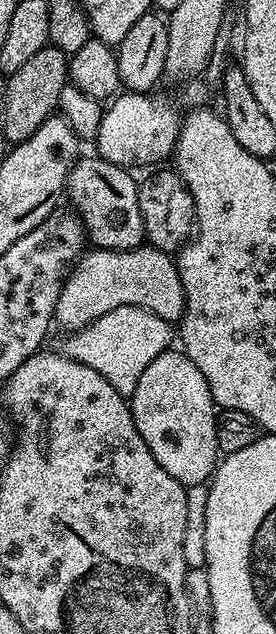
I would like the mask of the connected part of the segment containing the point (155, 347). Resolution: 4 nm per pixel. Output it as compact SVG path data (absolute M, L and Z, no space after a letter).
M119 306L99 318L95 318L90 324L82 328L70 331L63 345L66 356L73 360L83 362L85 366L91 366L119 394L126 398L132 397L135 386L139 382L143 370L174 343L175 332L171 329L170 321L159 318L150 308L139 306Z

